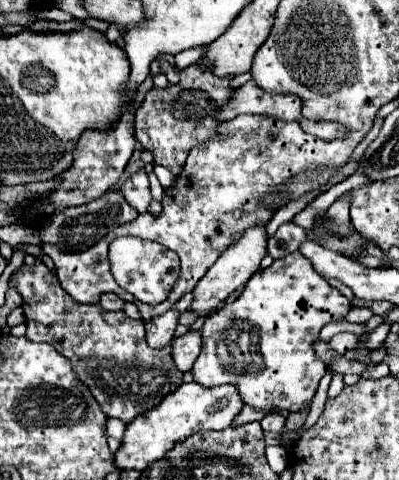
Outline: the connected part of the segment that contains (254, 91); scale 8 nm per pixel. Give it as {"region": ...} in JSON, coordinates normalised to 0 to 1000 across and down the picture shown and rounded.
{"region":[[[632,167],[596,183],[576,208],[556,221],[541,250],[566,254],[596,238],[667,238],[697,250],[747,250],[752,246],[752,204],[737,196],[672,196],[657,192]]]}

